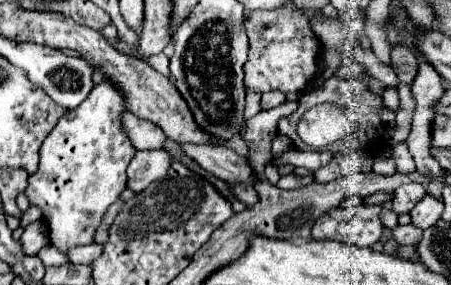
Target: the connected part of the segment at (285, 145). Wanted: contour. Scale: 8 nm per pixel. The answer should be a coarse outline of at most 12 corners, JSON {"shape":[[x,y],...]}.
{"shape":[[276,134],[271,143],[274,157],[293,148],[291,140]]}

